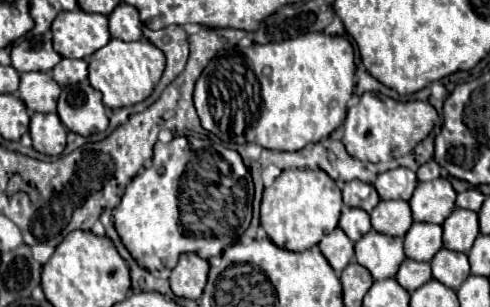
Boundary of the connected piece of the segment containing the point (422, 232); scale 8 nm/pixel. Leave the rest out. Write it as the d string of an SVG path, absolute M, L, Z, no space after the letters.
M413 223L405 235L405 255L415 261L431 261L443 247L441 225Z

